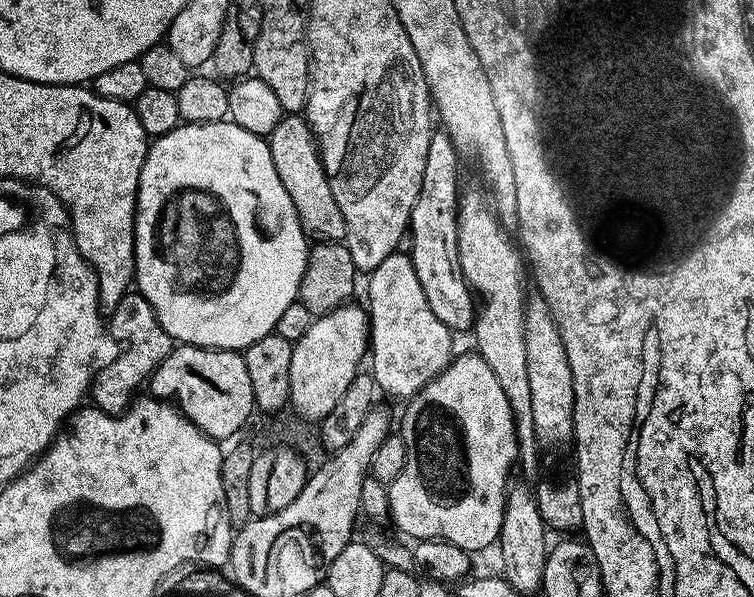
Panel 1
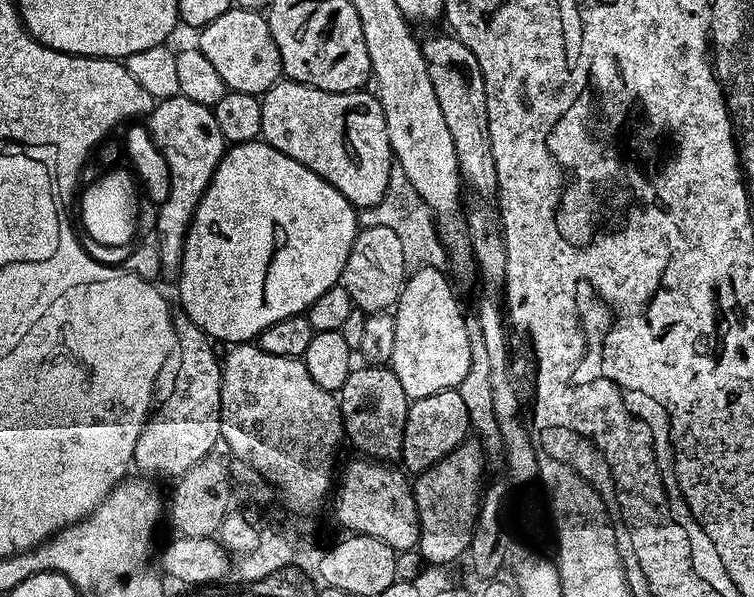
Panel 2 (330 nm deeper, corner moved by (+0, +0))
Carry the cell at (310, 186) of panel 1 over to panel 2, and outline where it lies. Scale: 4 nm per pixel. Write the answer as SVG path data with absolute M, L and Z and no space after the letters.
M287 78L276 81L273 88L263 93L262 130L260 135L265 144L274 146L282 154L294 158L294 162L302 162L318 178L330 182L342 198L346 198L357 210L373 208L386 194L386 186L390 182L390 170L394 166L394 157L390 138L386 130L386 118L380 101L368 90L355 92L327 92L314 86L299 84Z

